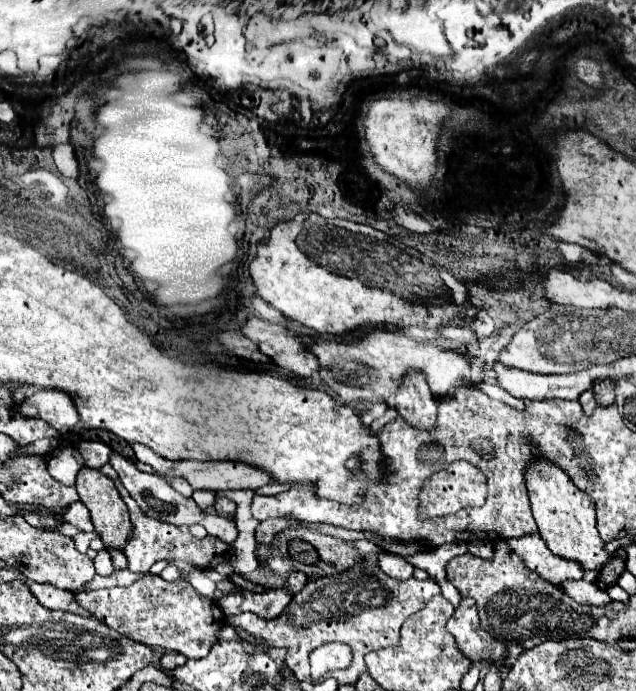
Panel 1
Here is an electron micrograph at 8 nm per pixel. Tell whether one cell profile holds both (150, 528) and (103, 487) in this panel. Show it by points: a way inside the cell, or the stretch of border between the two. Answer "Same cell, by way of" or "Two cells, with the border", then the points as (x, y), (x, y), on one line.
Two cells, with the border (101, 469), (106, 476), (109, 476), (115, 482), (120, 496), (122, 496), (128, 507), (130, 522), (133, 524), (133, 534), (129, 537), (127, 545)

